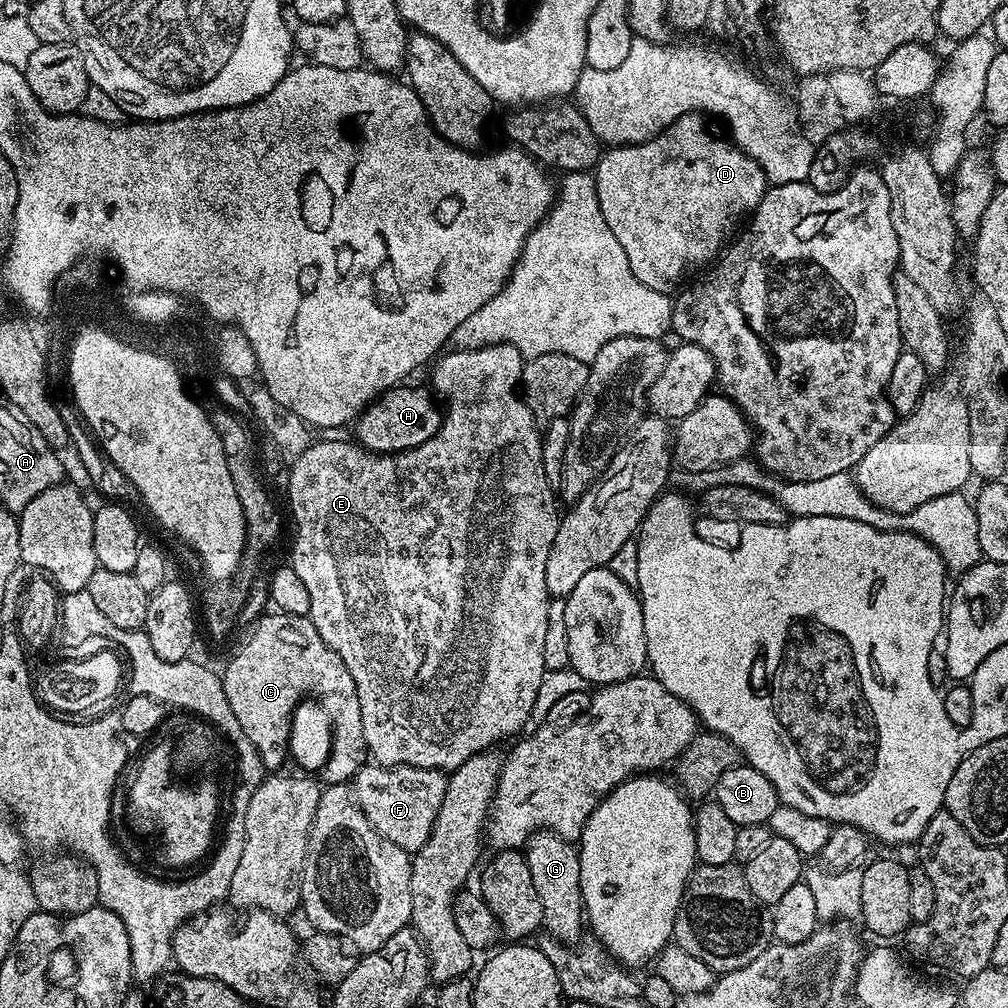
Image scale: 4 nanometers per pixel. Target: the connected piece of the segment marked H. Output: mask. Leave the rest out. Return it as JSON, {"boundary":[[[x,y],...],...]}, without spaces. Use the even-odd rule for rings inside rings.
{"boundary":[[[401,385],[388,389],[366,407],[354,424],[355,439],[361,447],[370,452],[404,452],[406,449],[417,448],[423,442],[436,436],[443,420],[441,409],[438,410],[433,398],[424,388]]]}

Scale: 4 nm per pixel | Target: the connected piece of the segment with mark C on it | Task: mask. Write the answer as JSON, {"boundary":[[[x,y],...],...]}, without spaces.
{"boundary":[[[279,610],[273,611],[271,614],[265,614],[255,621],[256,629],[248,636],[248,641],[241,646],[240,652],[236,652],[232,656],[232,661],[225,666],[222,671],[222,679],[224,689],[226,690],[226,702],[230,702],[230,710],[234,710],[234,718],[238,718],[238,726],[242,726],[242,730],[246,734],[246,738],[250,738],[250,742],[256,747],[256,752],[260,755],[260,761],[264,763],[265,769],[276,770],[280,763],[286,760],[286,749],[289,747],[289,729],[292,713],[299,706],[300,702],[305,698],[315,698],[319,701],[321,707],[324,708],[329,720],[332,723],[332,749],[329,752],[328,761],[325,762],[322,769],[322,780],[325,785],[330,784],[348,784],[352,777],[356,775],[359,768],[363,768],[369,759],[368,747],[366,746],[366,734],[362,734],[362,706],[358,702],[358,686],[354,686],[354,678],[350,678],[350,670],[346,670],[346,666],[342,662],[342,658],[338,654],[334,654],[334,650],[330,650],[330,646],[326,646],[326,642],[322,642],[322,634],[318,634],[318,630],[312,624],[307,616],[289,616],[287,612]]]}

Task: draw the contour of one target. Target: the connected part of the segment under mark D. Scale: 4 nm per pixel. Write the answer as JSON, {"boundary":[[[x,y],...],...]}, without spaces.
{"boundary":[[[691,112],[675,120],[653,140],[609,147],[595,166],[602,218],[606,218],[606,226],[614,230],[614,238],[622,242],[634,278],[650,286],[650,290],[671,293],[679,276],[686,275],[691,268],[703,269],[711,265],[737,231],[736,223],[743,218],[744,212],[745,216],[755,212],[765,194],[761,161],[737,148],[731,139],[715,136],[707,123],[709,121],[701,113]]]}

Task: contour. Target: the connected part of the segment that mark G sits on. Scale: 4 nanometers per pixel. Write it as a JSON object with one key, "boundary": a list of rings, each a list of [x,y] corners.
{"boundary":[[[541,830],[529,838],[526,855],[530,879],[534,882],[534,890],[538,890],[538,899],[542,902],[543,927],[547,935],[565,946],[581,943],[583,936],[580,935],[586,932],[586,913],[580,885],[580,854],[577,845],[573,841],[563,840],[558,834]]]}

